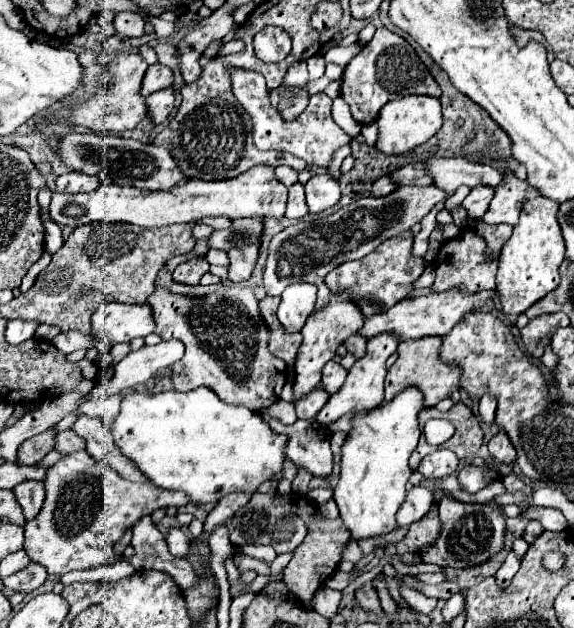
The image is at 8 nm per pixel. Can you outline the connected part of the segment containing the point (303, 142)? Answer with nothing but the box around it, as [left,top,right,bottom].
[228,67,352,167]

